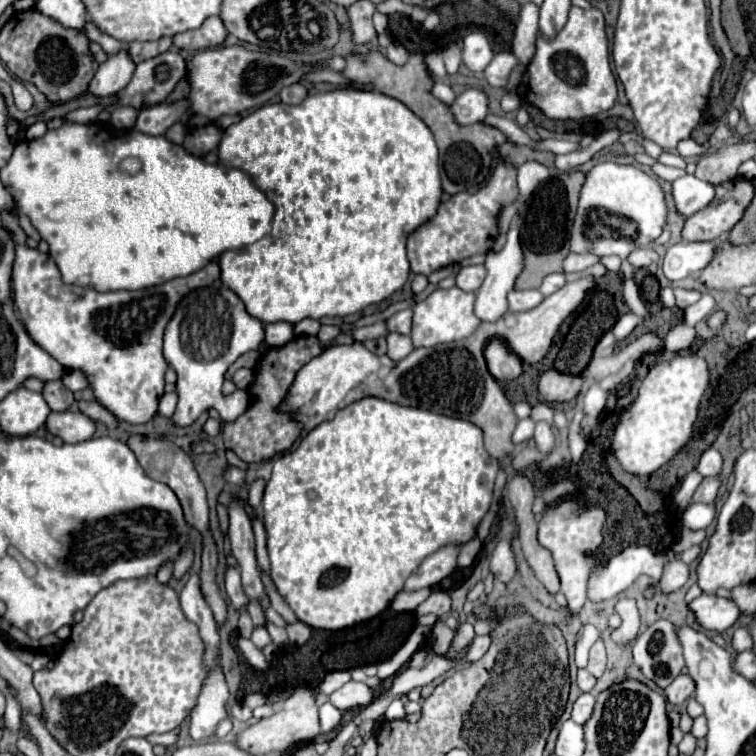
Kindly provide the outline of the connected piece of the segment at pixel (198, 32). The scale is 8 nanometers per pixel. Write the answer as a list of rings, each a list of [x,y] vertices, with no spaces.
[[[208,17],[198,29],[192,31],[184,31],[174,35],[174,45],[182,51],[202,51],[208,47],[216,47],[222,45],[226,39],[226,29],[222,25],[220,17]]]

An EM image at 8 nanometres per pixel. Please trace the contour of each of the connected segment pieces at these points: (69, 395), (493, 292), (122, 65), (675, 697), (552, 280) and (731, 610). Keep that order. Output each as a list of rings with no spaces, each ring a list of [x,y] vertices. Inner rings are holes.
[[[60,379],[46,381],[42,395],[52,411],[66,411],[74,403],[74,393],[68,387],[64,387],[64,383]]]
[[[518,215],[514,217],[506,245],[500,253],[490,251],[484,261],[486,279],[476,293],[476,315],[482,321],[496,321],[508,311],[506,295],[512,291],[518,273],[522,271],[522,249],[518,241]]]
[[[122,49],[120,53],[108,57],[108,61],[104,61],[98,67],[94,79],[88,85],[88,91],[96,97],[110,97],[120,93],[128,85],[134,73],[134,67],[136,65],[130,61],[128,53]]]
[[[678,675],[666,689],[666,701],[672,705],[682,705],[690,695],[694,693],[694,681],[690,681],[690,675]]]
[[[552,273],[552,275],[548,275],[548,277],[542,281],[540,291],[542,291],[542,295],[544,295],[544,297],[548,297],[548,295],[552,295],[554,291],[558,291],[558,289],[560,289],[560,287],[564,287],[564,285],[566,285],[564,273]]]
[[[700,595],[698,599],[688,603],[688,609],[694,613],[696,623],[700,627],[718,633],[730,629],[740,617],[740,611],[734,601],[716,595]]]

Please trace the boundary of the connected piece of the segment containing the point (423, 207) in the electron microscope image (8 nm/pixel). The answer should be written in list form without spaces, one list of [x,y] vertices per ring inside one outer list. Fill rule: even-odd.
[[[336,89],[336,91],[308,95],[304,99],[304,103],[296,105],[296,107],[288,107],[284,103],[264,105],[264,107],[256,109],[254,113],[242,117],[238,123],[230,125],[224,131],[222,141],[218,145],[218,157],[220,157],[220,163],[224,163],[228,167],[240,169],[240,165],[242,165],[242,171],[246,171],[252,177],[252,181],[266,193],[266,197],[276,207],[276,213],[272,219],[272,229],[266,237],[252,243],[250,247],[244,247],[238,251],[224,251],[218,259],[222,283],[226,287],[230,287],[244,301],[246,311],[262,323],[286,321],[286,323],[294,325],[306,317],[312,317],[312,319],[346,317],[346,315],[362,311],[364,307],[368,307],[372,303],[380,303],[386,297],[390,297],[394,291],[398,291],[406,283],[408,273],[410,273],[410,265],[406,259],[406,237],[414,229],[418,229],[418,225],[422,225],[422,221],[426,221],[426,217],[432,217],[438,211],[440,195],[442,195],[440,167],[438,167],[440,157],[438,157],[438,147],[436,147],[436,141],[434,141],[430,129],[426,127],[426,123],[420,117],[416,117],[410,109],[406,109],[406,105],[402,105],[400,101],[394,101],[392,97],[386,97],[384,93],[378,93],[378,91]],[[282,211],[284,211],[284,217],[286,217],[286,211],[292,211],[292,217],[288,217],[290,221],[284,223],[284,227],[286,227],[284,229],[284,235],[286,235],[284,245],[280,245],[280,221],[282,221],[280,215],[282,215]]]

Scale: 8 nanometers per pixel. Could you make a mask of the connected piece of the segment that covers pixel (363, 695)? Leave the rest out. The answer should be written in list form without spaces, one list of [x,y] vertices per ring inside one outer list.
[[[348,681],[346,685],[342,685],[338,691],[334,691],[328,701],[340,709],[340,711],[346,711],[346,709],[352,709],[352,707],[366,707],[374,701],[374,693],[368,685],[364,683],[358,683],[358,681]]]

